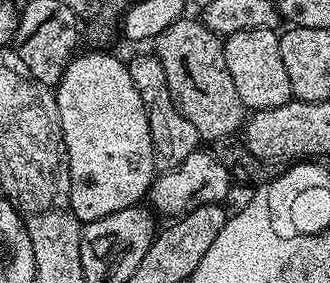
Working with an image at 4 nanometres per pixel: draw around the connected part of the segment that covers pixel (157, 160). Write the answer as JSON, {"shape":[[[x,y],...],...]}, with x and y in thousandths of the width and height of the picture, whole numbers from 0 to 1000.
{"shape":[[[439,187],[406,216],[388,219],[391,261],[409,290],[409,322],[421,322],[421,350],[439,367],[439,403],[452,413],[452,473],[464,495],[464,594],[476,604],[527,597],[567,562],[567,548],[600,537],[603,488],[591,449],[567,435],[561,410],[536,389],[518,350],[518,322],[506,307],[506,251],[494,251],[494,223],[461,187]]]}

